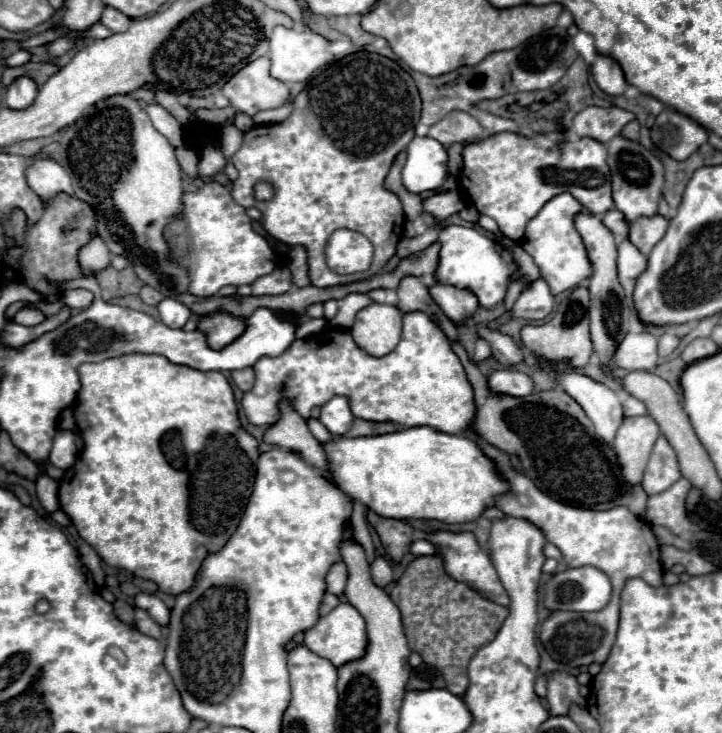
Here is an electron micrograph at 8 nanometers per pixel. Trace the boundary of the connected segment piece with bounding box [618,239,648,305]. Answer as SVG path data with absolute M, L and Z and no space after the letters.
M628 239L618 245L618 279L626 291L630 305L632 305L632 289L636 277L646 269L646 263L648 263L646 255L642 255Z

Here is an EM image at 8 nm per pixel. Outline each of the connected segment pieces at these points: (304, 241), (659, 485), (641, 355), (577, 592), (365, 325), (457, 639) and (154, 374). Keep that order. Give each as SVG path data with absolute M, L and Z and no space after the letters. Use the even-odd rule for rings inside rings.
M360 51L328 65L314 79L310 79L306 89L302 89L300 95L292 99L292 107L294 111L288 119L274 125L254 125L250 131L244 133L242 147L230 159L240 171L238 179L234 181L232 197L242 207L256 207L258 211L262 211L262 227L274 239L288 245L304 245L308 249L310 279L314 285L324 287L368 279L382 271L386 261L396 253L396 243L404 231L406 219L402 213L402 203L394 193L384 189L384 179L396 153L400 153L400 149L406 149L406 145L412 141L414 127L420 119L420 95L416 83L396 61L378 53ZM256 183L272 185L272 199L258 201L252 195ZM342 227L362 233L374 245L374 259L368 271L338 275L328 269L324 261L324 249L328 237Z
M660 435L654 449L652 449L650 461L646 465L642 487L648 495L656 495L656 493L662 493L664 489L668 489L670 485L674 485L680 477L682 475L680 475L680 469L678 469L676 453L668 445L666 437Z
M628 333L622 343L614 351L612 363L622 367L622 369L648 369L652 371L658 363L660 357L656 353L656 337L652 333Z
M578 567L556 573L544 587L544 605L550 611L600 611L612 597L608 575L596 567Z
M372 303L358 311L350 329L356 345L374 357L388 355L400 341L402 313L394 305Z
M436 555L416 557L396 581L390 597L402 613L408 647L420 653L424 663L442 673L450 693L462 695L468 687L468 661L474 657L478 647L496 637L508 615L508 607L488 601L466 583L452 579Z
M130 353L130 355L120 355L112 359L104 359L100 363L82 363L78 367L80 383L84 383L84 395L82 387L76 397L74 405L74 419L76 425L84 437L84 451L74 463L70 471L64 471L58 487L58 499L62 511L72 519L76 525L80 537L102 557L102 561L114 569L124 569L130 571L136 577L150 579L158 585L162 593L168 595L178 595L186 589L192 587L194 577L208 553L214 553L228 541L228 537L236 531L236 525L240 523L242 511L248 503L248 497L252 495L252 485L256 477L256 461L258 461L258 441L242 427L238 419L238 407L234 401L234 391L228 379L220 371L198 371L186 365L176 365L170 363L164 355L144 355L144 353ZM224 437L232 437L232 445L224 447L208 447L214 445L214 441Z

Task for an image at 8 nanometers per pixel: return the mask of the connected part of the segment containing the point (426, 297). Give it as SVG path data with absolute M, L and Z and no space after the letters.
M414 275L404 277L404 279L400 281L396 293L398 293L398 303L396 303L396 307L398 307L402 313L422 311L422 313L426 313L436 325L442 327L442 331L444 331L444 335L446 335L448 339L452 339L452 341L458 339L454 323L452 323L448 317L444 317L442 309L432 301L432 297L430 297L430 293L428 293L428 287L426 287L418 277L414 277Z

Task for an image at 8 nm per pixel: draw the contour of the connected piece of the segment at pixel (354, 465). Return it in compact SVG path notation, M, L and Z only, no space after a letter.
M424 425L372 437L338 435L322 447L328 457L326 469L334 483L382 517L466 523L480 517L484 507L494 505L496 493L508 489L492 473L492 461L476 449L470 437L450 435Z

